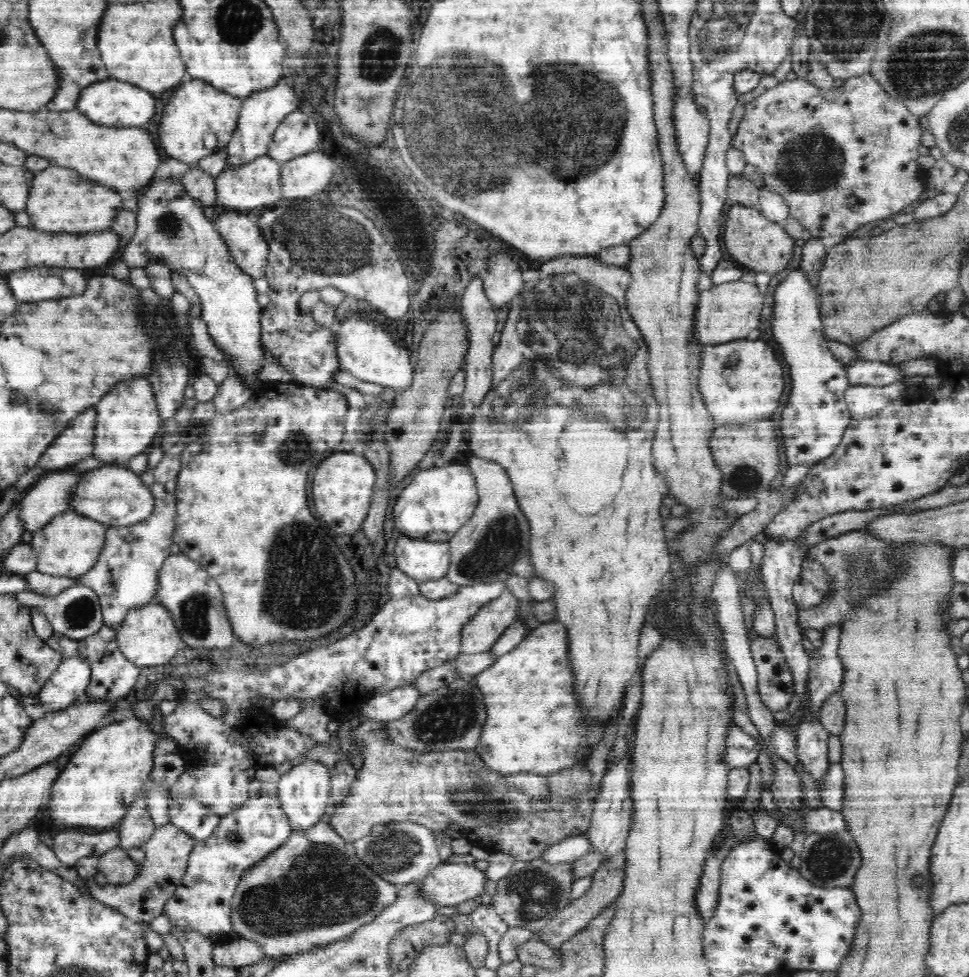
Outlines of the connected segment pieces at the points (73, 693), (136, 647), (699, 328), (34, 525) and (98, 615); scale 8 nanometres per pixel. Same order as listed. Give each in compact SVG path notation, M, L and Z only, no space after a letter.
M80 654L71 657L63 657L55 673L50 680L44 684L44 689L38 694L38 702L46 712L56 712L72 704L76 704L76 699L86 693L88 684L91 682L91 662L87 658L80 657Z
M155 601L139 609L129 611L124 618L122 626L116 631L116 642L120 652L130 661L139 667L147 667L151 670L154 666L170 666L170 660L180 650L179 633L176 625L173 624L172 615L168 613L165 606L156 604Z
M748 278L725 282L712 290L704 290L699 294L696 306L696 337L702 345L715 345L744 339L751 330L758 328L762 306L764 306L764 295Z
M72 470L64 473L46 472L46 474L21 497L19 518L24 525L24 532L36 533L40 528L51 522L51 518L57 514L69 511L69 498L72 498L73 487L77 485L85 474L91 471L77 474Z
M70 582L66 590L59 596L51 598L42 597L30 592L16 592L16 599L20 605L28 608L40 610L50 621L56 633L61 634L73 643L84 641L84 638L92 637L103 626L103 612L99 595L96 594L92 587L80 583Z

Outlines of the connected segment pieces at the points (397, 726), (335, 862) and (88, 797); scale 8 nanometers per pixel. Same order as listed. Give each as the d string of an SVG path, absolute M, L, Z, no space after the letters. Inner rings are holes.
M473 676L458 678L444 688L426 693L416 708L392 722L386 722L388 738L418 753L439 753L440 750L473 751L480 742L480 730L486 722L484 697Z
M321 819L312 829L292 830L288 840L262 862L246 870L232 896L232 929L240 939L252 940L262 946L265 958L282 958L319 945L328 945L370 924L384 908L392 905L399 886L378 876L358 858L353 843L346 842L328 821Z
M136 716L110 723L87 735L70 753L68 764L52 784L48 804L56 824L98 830L114 828L126 816L139 791L145 788L154 766L152 752L158 740L152 728Z

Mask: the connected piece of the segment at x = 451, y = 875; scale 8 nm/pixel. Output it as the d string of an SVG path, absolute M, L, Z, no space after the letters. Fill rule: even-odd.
M443 862L421 880L422 895L438 906L456 906L484 892L487 874L467 863Z

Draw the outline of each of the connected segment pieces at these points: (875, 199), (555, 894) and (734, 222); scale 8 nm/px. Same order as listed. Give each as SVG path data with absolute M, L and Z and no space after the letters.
M860 74L859 77L845 79L842 86L830 90L820 89L801 77L795 80L785 80L778 83L774 88L765 90L760 96L744 105L746 113L731 145L734 149L744 153L747 164L755 166L762 173L765 188L784 197L789 206L790 218L796 218L802 224L806 235L817 238L846 236L864 224L870 224L874 220L884 220L884 218L890 218L892 214L902 212L906 206L910 206L912 202L916 202L920 198L922 190L926 190L925 182L920 180L920 176L916 178L916 174L918 174L918 148L922 146L922 141L920 141L922 140L922 127L919 122L921 118L911 114L904 102L892 98L871 74Z
M542 859L516 861L508 875L497 881L496 892L491 896L492 908L510 927L540 925L571 903L570 890L575 880L570 870L572 863L550 864Z
M733 205L727 213L722 245L728 258L740 263L755 273L764 272L769 275L784 270L793 260L794 239L784 230L783 223L768 220L757 206Z

